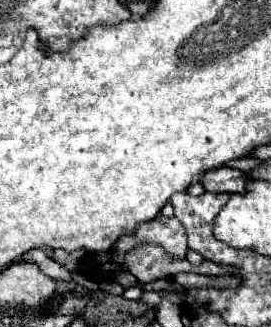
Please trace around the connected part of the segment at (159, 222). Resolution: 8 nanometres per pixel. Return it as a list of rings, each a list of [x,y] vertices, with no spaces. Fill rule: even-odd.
[[[159,215],[153,221],[141,223],[133,235],[121,237],[115,243],[115,249],[117,253],[129,253],[135,245],[141,245],[143,241],[163,245],[165,253],[175,259],[183,259],[187,253],[187,235],[183,225],[175,217],[165,219]]]

